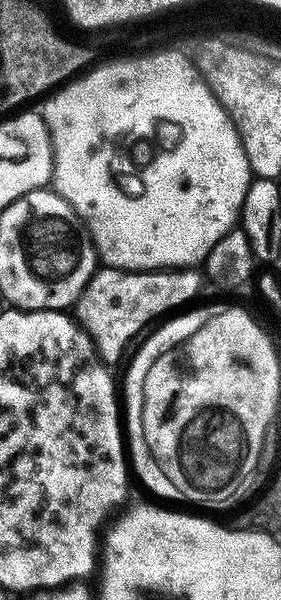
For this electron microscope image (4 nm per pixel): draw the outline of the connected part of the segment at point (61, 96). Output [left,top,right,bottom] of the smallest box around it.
[41,50,253,272]

